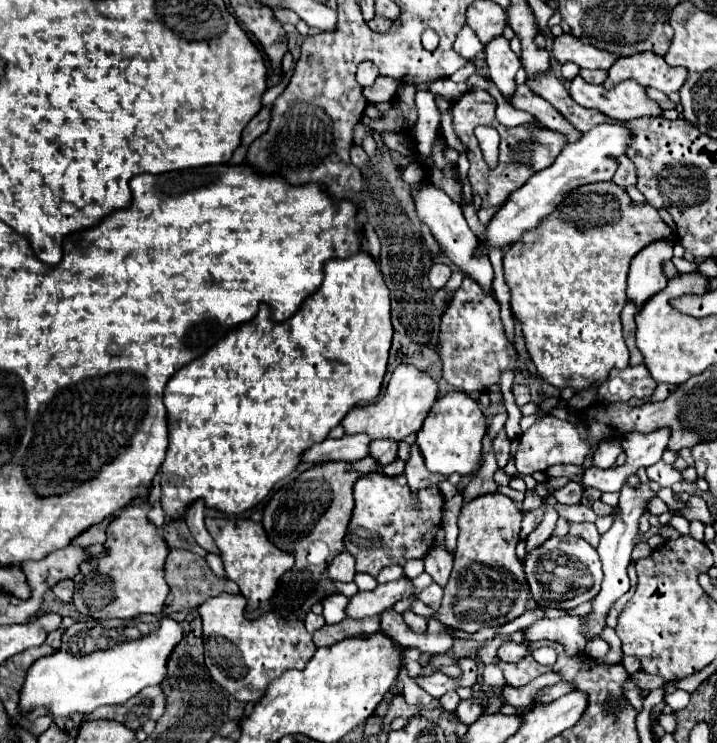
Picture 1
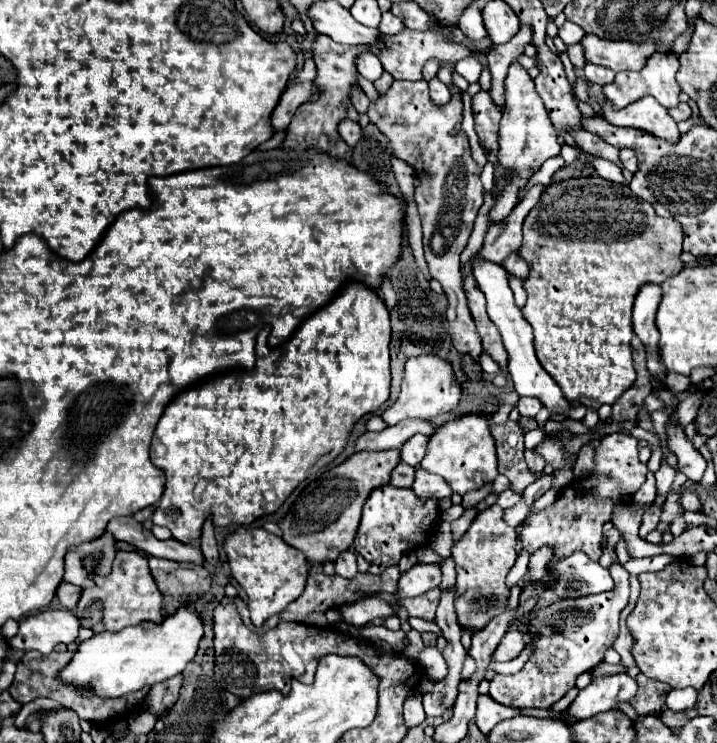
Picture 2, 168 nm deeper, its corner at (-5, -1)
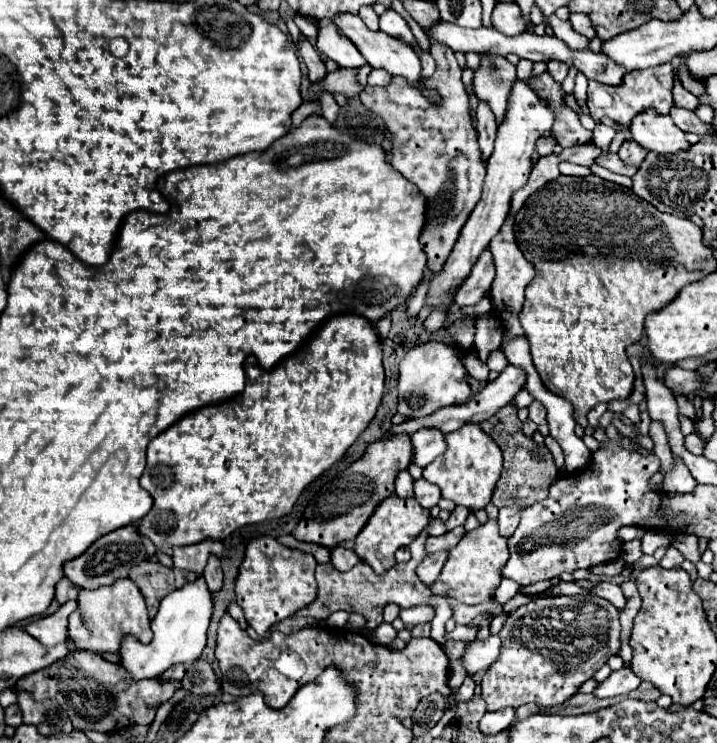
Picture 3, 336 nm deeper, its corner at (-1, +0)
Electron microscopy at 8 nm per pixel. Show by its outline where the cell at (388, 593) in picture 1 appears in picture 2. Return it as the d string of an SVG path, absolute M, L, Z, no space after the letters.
M415 564L411 570L401 574L393 598L395 598L395 602L401 602L407 598L421 596L427 590L439 586L439 582L441 582L439 564Z

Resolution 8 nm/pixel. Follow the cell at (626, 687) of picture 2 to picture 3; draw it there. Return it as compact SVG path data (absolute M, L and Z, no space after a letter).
M619 669L619 671L613 671L597 689L595 689L595 695L597 697L617 697L617 695L623 695L623 693L631 693L633 689L637 689L641 685L641 679L629 669Z

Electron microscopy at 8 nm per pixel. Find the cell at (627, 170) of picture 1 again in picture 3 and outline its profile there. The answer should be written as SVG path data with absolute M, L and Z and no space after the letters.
M625 141L621 145L621 149L619 149L619 157L625 163L629 163L629 165L641 165L643 159L645 159L645 155L647 155L647 151L641 145L633 143L633 141Z

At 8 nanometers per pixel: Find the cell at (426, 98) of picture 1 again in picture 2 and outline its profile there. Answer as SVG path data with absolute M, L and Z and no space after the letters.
M433 78L433 80L429 82L429 90L431 90L431 100L433 100L433 104L437 104L437 106L447 106L447 104L451 102L451 90L449 90L449 86L445 86L441 80Z

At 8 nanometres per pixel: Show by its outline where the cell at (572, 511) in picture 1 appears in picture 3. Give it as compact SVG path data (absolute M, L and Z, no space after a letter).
M625 526L618 531L619 538L623 542L628 542L634 539L641 540L645 534L645 530L639 527Z

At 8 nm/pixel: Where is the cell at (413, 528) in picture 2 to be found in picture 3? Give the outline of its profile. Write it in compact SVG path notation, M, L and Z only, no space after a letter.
M391 495L375 509L363 531L357 535L353 551L361 561L371 565L375 573L385 573L395 565L395 551L399 547L407 547L415 537L419 537L423 527L429 525L429 517L429 509L423 509L417 499L401 499L397 495Z

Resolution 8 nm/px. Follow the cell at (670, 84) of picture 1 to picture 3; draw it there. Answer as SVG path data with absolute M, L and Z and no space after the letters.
M663 63L663 65L657 65L657 67L649 67L645 71L627 73L625 79L623 79L623 85L619 85L619 87L589 81L587 107L589 107L589 113L595 121L611 119L611 121L615 121L623 127L629 127L633 117L639 115L641 111L647 111L647 109L655 109L659 115L669 115L669 111L673 107L671 89L673 89L671 63Z

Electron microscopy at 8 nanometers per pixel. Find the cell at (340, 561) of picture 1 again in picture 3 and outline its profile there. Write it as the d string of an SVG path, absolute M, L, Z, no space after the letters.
M337 545L337 547L331 549L331 563L339 571L349 571L355 563L359 563L359 557L353 549L345 549L345 547Z

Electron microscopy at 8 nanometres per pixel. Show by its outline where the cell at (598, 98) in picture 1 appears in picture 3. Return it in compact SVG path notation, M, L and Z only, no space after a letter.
M653 109L639 113L629 127L633 141L657 153L677 153L691 147L685 133L671 121L669 115L657 115Z

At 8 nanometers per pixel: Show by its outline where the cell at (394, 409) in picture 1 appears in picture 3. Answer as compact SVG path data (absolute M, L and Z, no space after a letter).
M427 341L413 347L399 363L399 413L409 417L425 417L447 405L461 405L471 397L471 387L467 383L469 373L463 365L463 355L469 351L477 351L475 343L469 349L463 349L455 343L447 345L441 341Z

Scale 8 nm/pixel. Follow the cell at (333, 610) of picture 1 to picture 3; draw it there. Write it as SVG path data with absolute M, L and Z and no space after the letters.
M419 605L419 607L413 607L413 609L401 609L399 617L403 619L403 623L421 625L421 623L431 623L433 617L435 617L435 611L429 605Z

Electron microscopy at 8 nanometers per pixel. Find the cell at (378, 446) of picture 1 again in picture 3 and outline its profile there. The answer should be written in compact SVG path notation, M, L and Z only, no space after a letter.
M421 427L411 435L411 441L415 449L413 463L417 463L419 467L427 467L429 463L433 463L441 453L445 453L447 447L445 435L437 431L437 427Z

